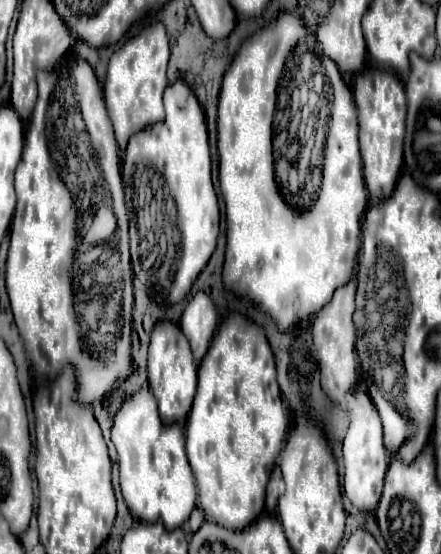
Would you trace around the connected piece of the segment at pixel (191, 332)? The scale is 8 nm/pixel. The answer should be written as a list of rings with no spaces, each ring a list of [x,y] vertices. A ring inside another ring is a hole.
[[[198,291],[184,309],[180,319],[180,329],[190,341],[192,355],[196,361],[202,361],[202,357],[206,355],[216,331],[216,323],[218,317],[212,299],[206,293]]]

